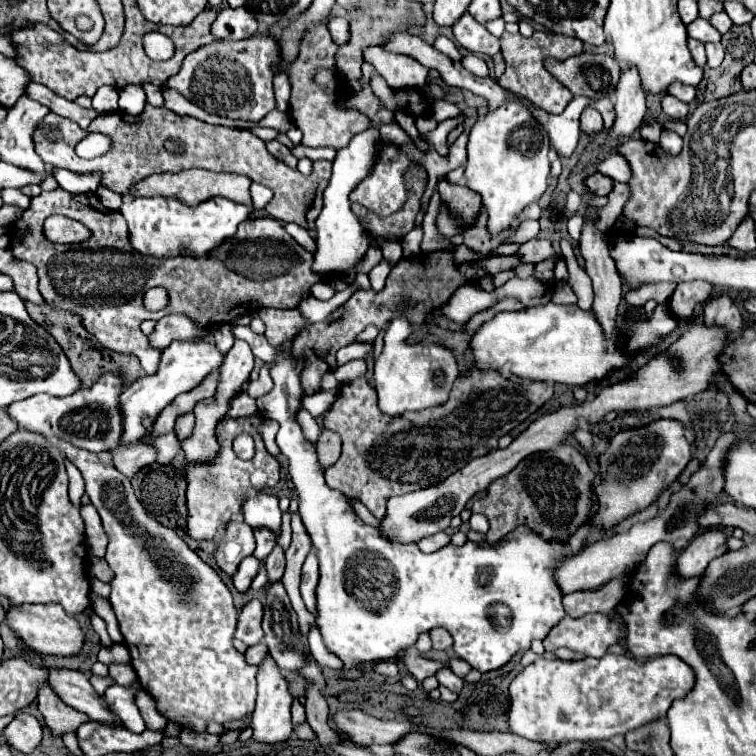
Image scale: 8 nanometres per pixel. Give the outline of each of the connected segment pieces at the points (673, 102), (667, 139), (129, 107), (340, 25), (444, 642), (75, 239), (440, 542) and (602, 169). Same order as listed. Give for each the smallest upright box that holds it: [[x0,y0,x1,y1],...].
[[662,93,688,121],[659,130,683,155],[120,85,146,116],[328,15,350,45],[430,629,452,651],[44,215,91,243],[418,533,450,553],[596,153,630,183]]

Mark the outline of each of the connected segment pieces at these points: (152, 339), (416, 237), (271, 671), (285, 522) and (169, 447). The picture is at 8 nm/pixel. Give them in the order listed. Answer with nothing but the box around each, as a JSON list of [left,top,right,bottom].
[[148,315,208,351],[402,227,422,257],[252,653,294,743],[280,511,292,549],[140,421,180,465]]

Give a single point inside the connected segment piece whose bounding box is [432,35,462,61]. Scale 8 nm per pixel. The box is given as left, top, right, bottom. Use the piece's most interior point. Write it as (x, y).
(443, 44)

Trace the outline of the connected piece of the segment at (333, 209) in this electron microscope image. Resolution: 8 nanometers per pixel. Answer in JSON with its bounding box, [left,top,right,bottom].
[312,129,380,275]

